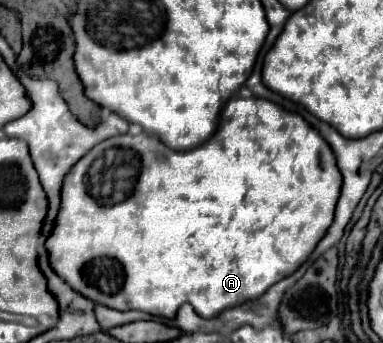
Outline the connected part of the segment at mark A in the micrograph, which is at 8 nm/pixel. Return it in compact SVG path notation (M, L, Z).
M232 97L226 101L226 105L220 111L220 123L216 133L208 141L204 141L202 145L190 151L172 151L166 145L162 145L156 137L148 137L148 133L116 135L94 145L88 151L88 155L78 159L78 163L66 173L62 181L60 211L54 229L46 239L46 249L50 255L50 267L56 271L56 275L64 279L74 291L78 291L86 299L92 299L94 303L100 305L128 303L128 305L108 305L108 307L118 311L138 309L166 319L174 319L178 309L184 303L190 303L200 317L212 319L220 315L224 309L242 305L250 299L258 299L274 283L294 273L314 251L316 243L324 237L328 223L332 223L332 211L336 209L338 195L340 195L340 171L336 167L332 149L324 143L324 139L320 139L318 131L312 131L312 127L300 115L284 111L272 101L258 99L258 97L250 97L250 99Z

